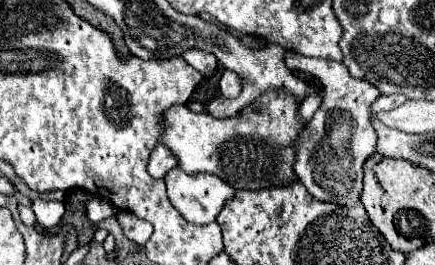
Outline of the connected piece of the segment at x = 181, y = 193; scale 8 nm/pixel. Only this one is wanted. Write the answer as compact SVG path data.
M169 171L165 175L165 183L167 183L167 193L169 193L173 207L185 217L185 221L189 221L193 225L213 223L217 219L219 211L223 209L223 205L235 197L235 189L211 173L189 175L185 171Z

